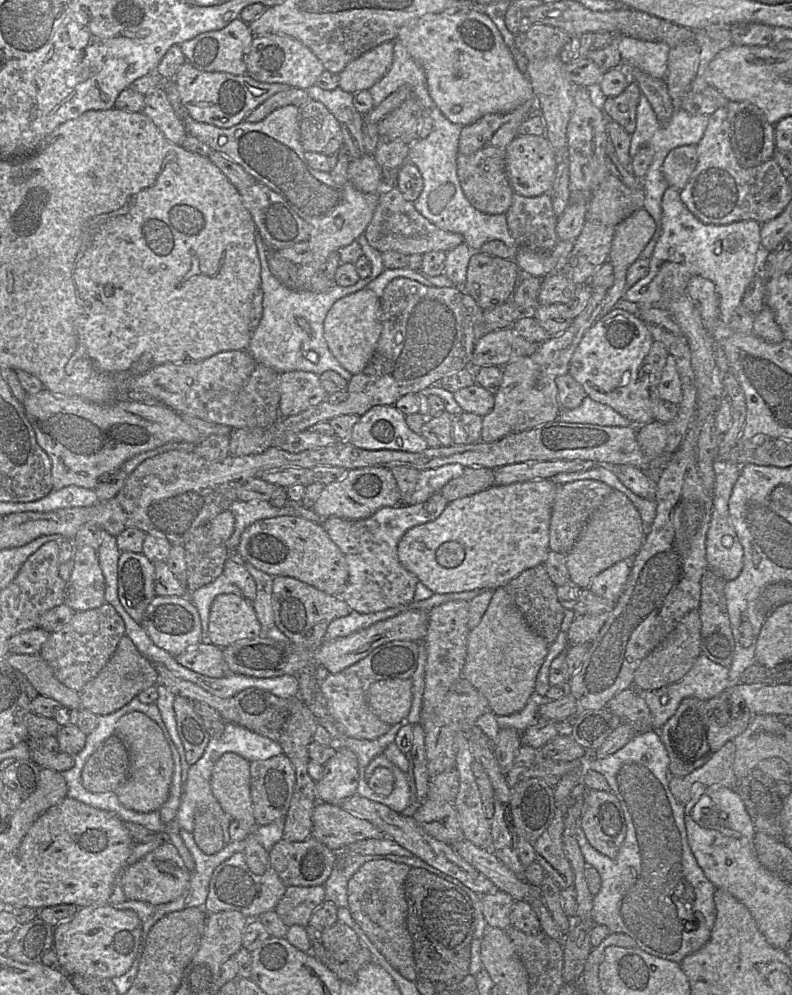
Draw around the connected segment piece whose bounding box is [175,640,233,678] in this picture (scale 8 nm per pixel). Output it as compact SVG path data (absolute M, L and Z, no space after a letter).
M207 640L175 656L175 659L182 666L208 677L222 678L233 674L223 658L223 649Z

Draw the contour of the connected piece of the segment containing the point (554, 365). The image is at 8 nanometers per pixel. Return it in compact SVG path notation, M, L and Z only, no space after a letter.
M602 287L592 288L592 296L586 308L572 321L569 328L539 344L532 355L520 357L502 367L503 378L494 394L493 409L482 417L482 442L496 442L508 434L539 427L558 419L561 407L556 379L568 373L571 357L583 335L600 318L607 290Z

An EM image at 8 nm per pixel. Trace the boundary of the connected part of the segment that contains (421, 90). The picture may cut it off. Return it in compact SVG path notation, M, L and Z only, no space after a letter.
M394 41L393 61L387 74L369 92L374 106L379 105L390 94L404 85L409 85L424 108L437 108L427 89L426 76L423 68L408 54L405 47Z

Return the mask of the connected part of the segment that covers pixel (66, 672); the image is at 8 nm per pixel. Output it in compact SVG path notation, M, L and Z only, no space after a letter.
M109 603L102 606L75 612L68 623L60 630L50 633L42 645L39 654L52 668L55 677L66 687L80 693L84 685L93 679L105 667L114 654L119 641L125 636L125 623L116 609Z

